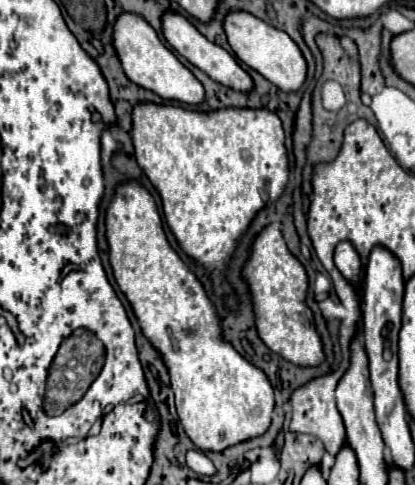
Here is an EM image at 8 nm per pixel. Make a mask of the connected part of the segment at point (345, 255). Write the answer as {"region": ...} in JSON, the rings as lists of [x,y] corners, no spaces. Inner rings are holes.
{"region":[[[348,241],[338,243],[336,253],[334,253],[334,263],[340,269],[340,273],[346,279],[350,279],[352,283],[356,283],[356,289],[360,289],[360,279],[362,279],[362,273],[364,273],[364,265],[362,265],[360,257],[356,255],[356,249]]]}

